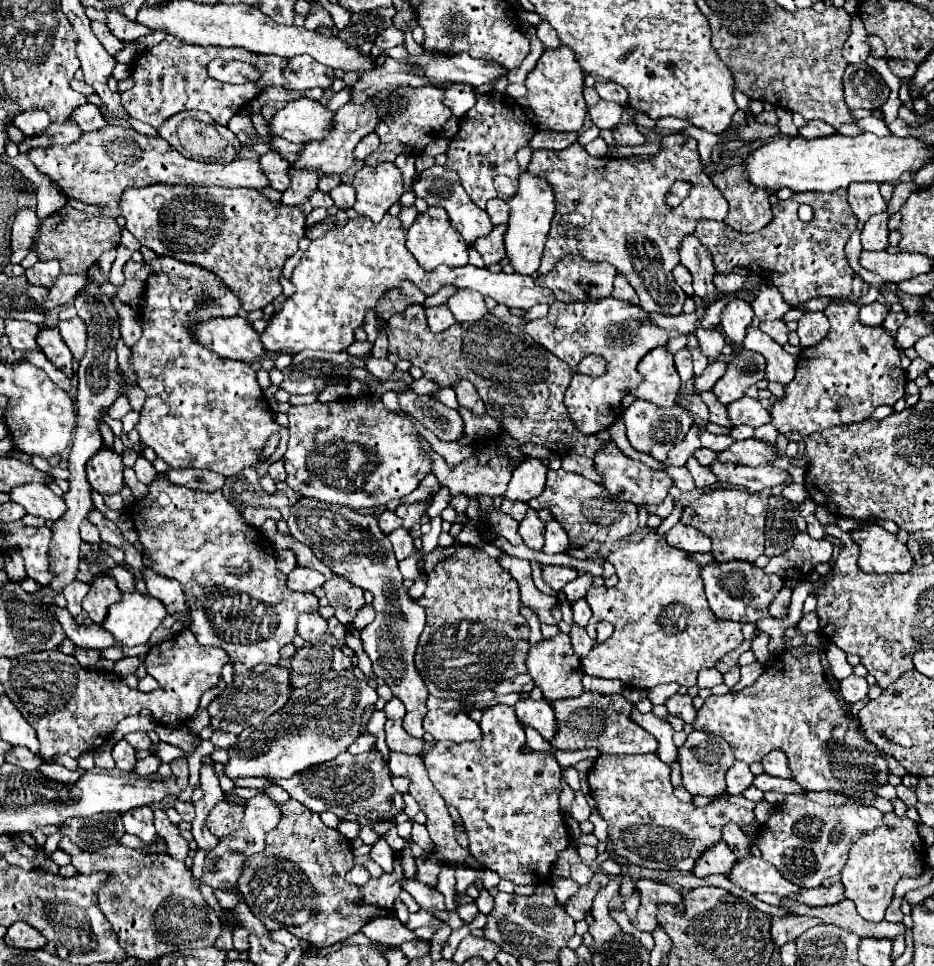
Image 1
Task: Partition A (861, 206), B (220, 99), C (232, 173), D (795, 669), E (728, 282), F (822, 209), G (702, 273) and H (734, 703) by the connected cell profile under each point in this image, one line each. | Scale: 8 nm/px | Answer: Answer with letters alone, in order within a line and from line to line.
A
B
C
D H
E
F
G

